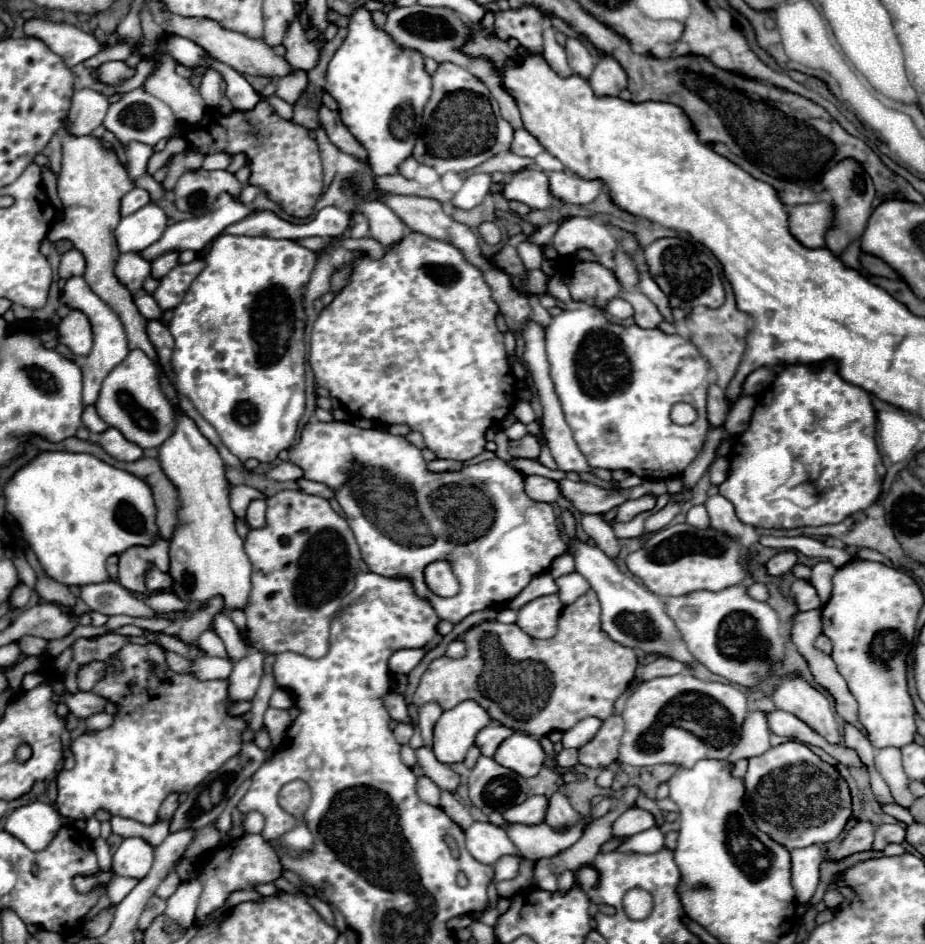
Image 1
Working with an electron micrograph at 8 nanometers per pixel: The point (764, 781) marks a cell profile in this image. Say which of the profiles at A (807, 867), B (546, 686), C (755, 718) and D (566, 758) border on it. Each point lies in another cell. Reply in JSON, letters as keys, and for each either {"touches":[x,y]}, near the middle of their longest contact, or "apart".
{"A":{"touches":[808,846]},"B":"apart","C":{"touches":[760,754]},"D":"apart"}

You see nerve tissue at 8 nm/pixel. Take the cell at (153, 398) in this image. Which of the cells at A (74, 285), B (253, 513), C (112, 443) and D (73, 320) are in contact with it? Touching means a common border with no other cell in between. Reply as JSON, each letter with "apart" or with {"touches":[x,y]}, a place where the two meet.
{"A":{"touches":[106,376]},"B":"apart","C":{"touches":[126,437]},"D":"apart"}

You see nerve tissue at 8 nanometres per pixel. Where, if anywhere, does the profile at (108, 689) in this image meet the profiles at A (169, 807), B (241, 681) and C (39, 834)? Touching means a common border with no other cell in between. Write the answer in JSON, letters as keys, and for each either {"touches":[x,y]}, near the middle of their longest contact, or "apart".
{"A":{"touches":[164,800]},"B":{"touches":[226,692]},"C":{"touches":[58,811]}}

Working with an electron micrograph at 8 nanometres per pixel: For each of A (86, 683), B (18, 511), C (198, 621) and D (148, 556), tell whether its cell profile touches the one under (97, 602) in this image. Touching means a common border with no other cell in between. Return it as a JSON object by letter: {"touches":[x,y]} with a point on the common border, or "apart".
{"A":"apart","B":{"touches":[94,583]},"C":{"touches":[172,620]},"D":{"touches":[123,587]}}

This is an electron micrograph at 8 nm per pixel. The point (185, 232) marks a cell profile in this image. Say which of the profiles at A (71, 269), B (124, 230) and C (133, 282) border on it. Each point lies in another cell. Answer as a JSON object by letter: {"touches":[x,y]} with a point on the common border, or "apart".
{"A":"apart","B":{"touches":[155,241]},"C":{"touches":[144,259]}}

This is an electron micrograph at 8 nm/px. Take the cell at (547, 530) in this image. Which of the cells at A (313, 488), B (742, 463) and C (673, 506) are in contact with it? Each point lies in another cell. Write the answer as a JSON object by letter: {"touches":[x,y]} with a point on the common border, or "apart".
{"A":{"touches":[320,483]},"B":"apart","C":"apart"}

